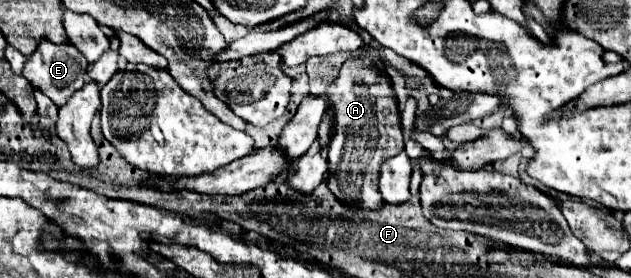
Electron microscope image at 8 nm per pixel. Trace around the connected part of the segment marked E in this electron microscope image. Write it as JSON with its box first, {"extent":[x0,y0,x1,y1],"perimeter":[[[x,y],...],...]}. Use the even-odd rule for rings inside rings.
{"extent":[22,39,86,107],"perimeter":[[[40,39],[36,51],[26,59],[22,75],[30,79],[30,83],[40,89],[44,95],[48,95],[54,105],[62,107],[78,89],[86,85],[86,57],[72,45],[72,43],[50,43],[48,39]]]}

